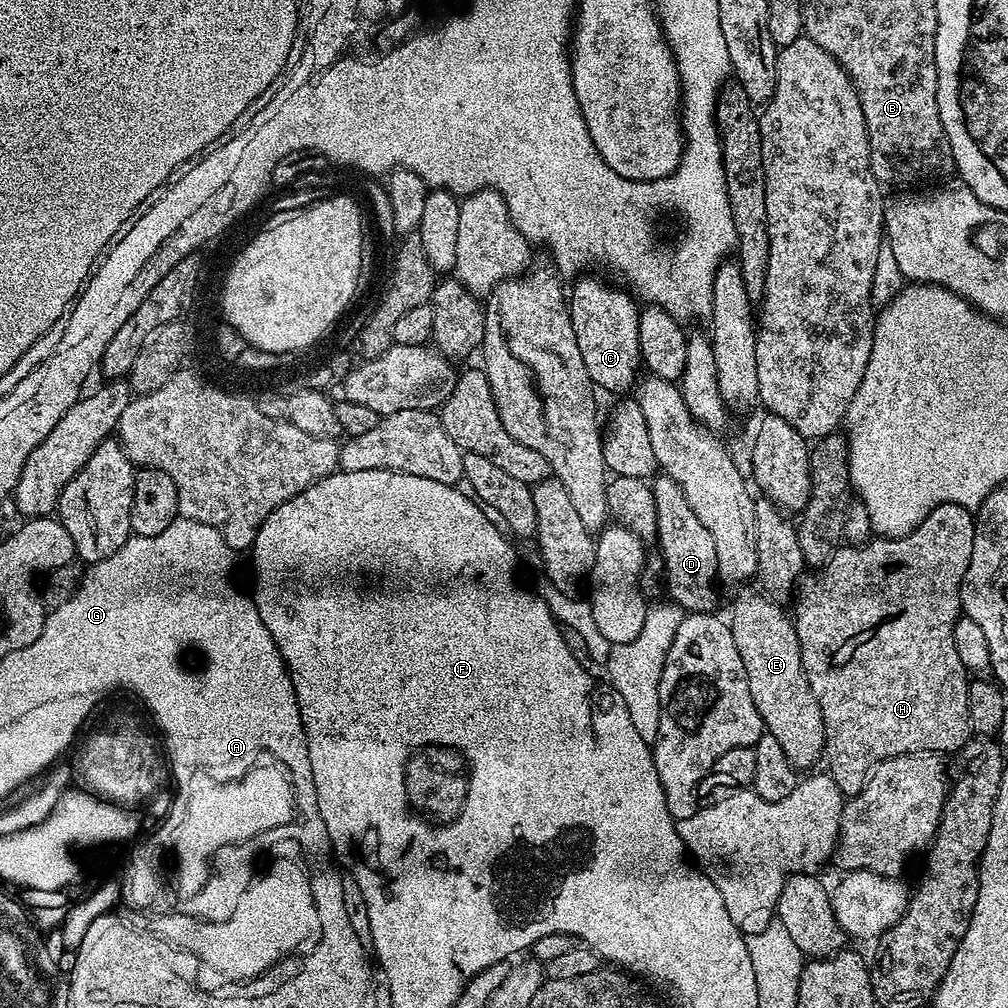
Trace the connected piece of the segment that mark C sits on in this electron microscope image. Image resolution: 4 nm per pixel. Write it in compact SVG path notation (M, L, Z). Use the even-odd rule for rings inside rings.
M579 280L570 288L570 311L578 351L582 354L582 362L586 362L586 374L590 374L597 389L605 388L608 392L618 392L616 394L631 393L642 372L637 301L631 295L628 297L626 293L598 282Z

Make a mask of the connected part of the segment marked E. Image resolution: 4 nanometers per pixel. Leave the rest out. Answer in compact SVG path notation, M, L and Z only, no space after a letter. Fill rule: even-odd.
M754 588L741 589L741 592L734 600L731 614L728 614L728 621L731 626L731 634L734 642L737 643L738 654L742 654L742 666L746 666L746 682L750 682L750 698L754 702L754 706L758 710L758 714L762 718L767 735L778 738L778 743L782 745L782 750L786 750L786 758L790 758L793 768L797 770L812 770L817 767L816 763L821 763L824 754L824 723L822 722L822 710L818 706L818 698L814 698L814 694L810 690L810 682L804 673L802 666L802 650L801 644L798 642L798 636L793 619L781 609L783 608L777 601L766 595L763 591Z

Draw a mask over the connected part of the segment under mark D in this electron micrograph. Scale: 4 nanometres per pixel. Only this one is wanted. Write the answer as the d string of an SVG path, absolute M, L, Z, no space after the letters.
M660 474L651 481L654 502L657 504L657 534L659 558L663 564L663 583L671 603L679 604L688 612L712 612L716 604L716 551L710 530L698 522L698 514L690 510L690 502L671 476Z

